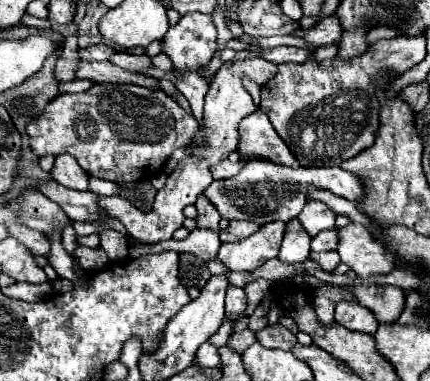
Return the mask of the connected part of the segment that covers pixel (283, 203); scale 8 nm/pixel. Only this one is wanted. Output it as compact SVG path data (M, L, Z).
M254 159L244 163L240 173L232 179L212 181L210 187L204 191L204 195L216 205L216 209L224 219L246 219L246 221L258 221L258 225L266 225L270 221L290 221L298 217L304 203L308 201L306 193L310 185L314 185L314 189L330 189L330 193L346 197L350 201L362 197L362 181L340 167L290 169L264 159Z

